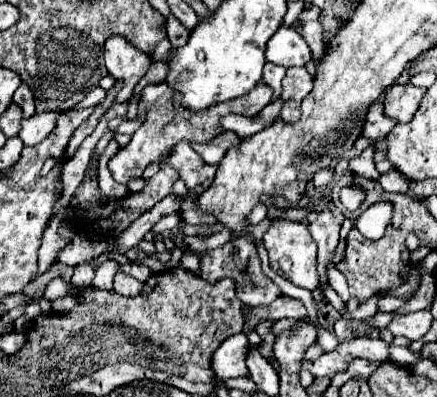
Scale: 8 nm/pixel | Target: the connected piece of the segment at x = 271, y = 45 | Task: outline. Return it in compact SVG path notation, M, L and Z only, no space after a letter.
M280 27L266 45L266 59L282 67L302 67L312 57L308 43L292 29Z

